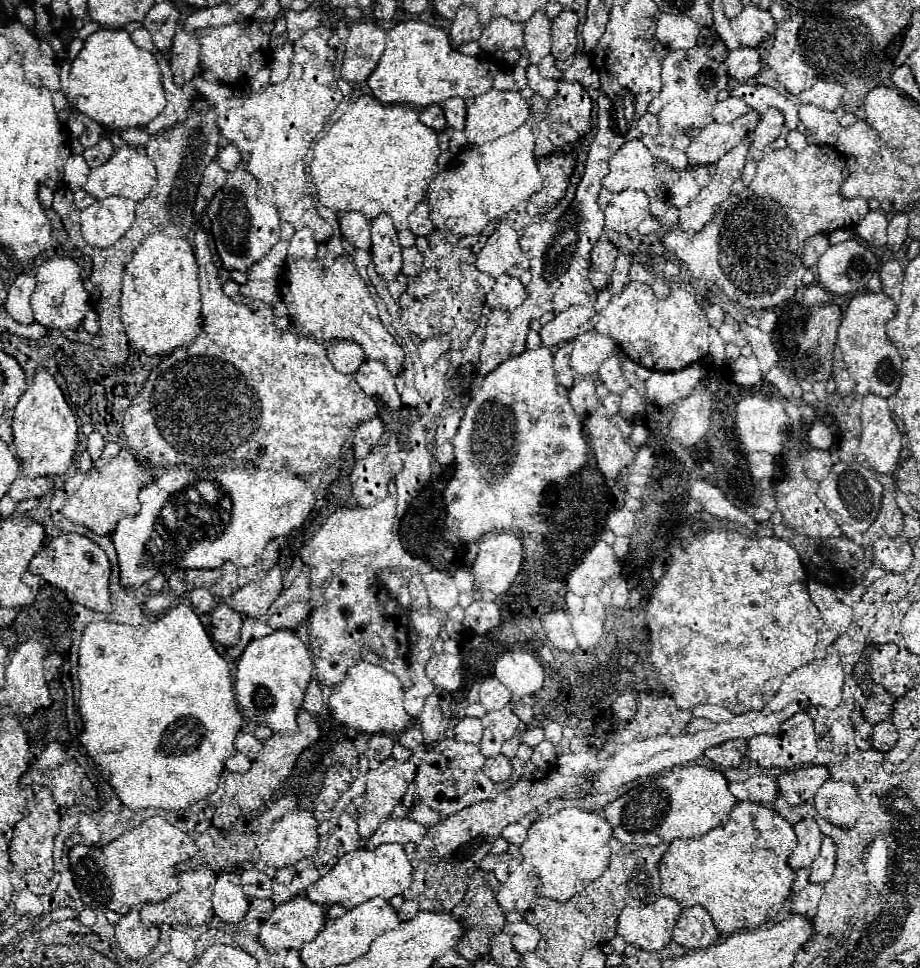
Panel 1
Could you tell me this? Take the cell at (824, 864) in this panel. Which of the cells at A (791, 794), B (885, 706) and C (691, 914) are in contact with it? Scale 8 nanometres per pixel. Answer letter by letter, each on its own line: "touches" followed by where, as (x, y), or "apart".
A: apart
B: apart
C: apart

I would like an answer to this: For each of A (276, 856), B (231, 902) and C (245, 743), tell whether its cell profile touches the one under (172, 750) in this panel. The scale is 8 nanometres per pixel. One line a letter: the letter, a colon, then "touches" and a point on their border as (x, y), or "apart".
A: apart
B: apart
C: touches (233, 741)

